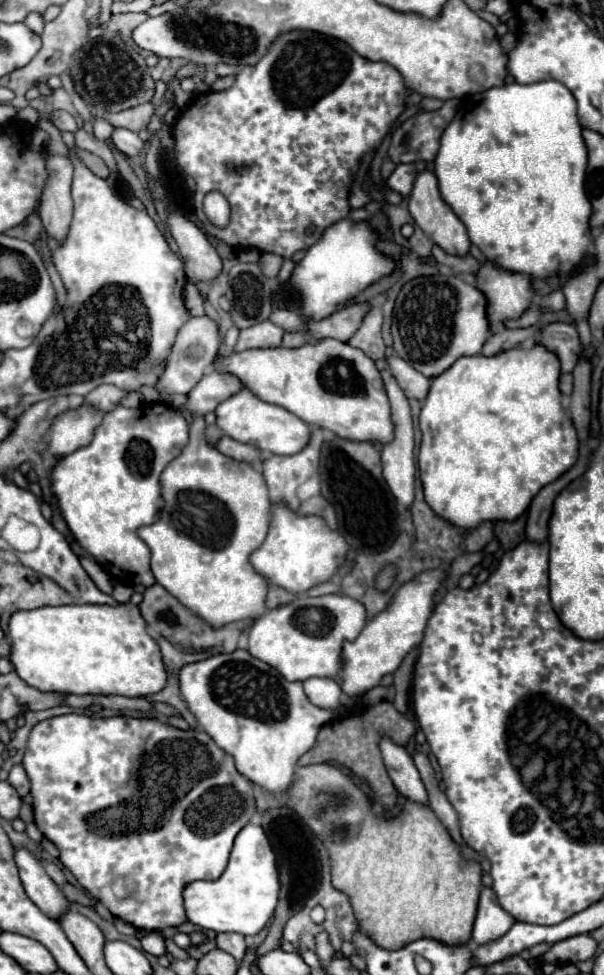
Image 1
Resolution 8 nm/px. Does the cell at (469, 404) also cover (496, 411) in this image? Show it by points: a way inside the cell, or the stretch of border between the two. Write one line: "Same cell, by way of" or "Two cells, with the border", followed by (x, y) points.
Same cell, by way of (483, 402)

